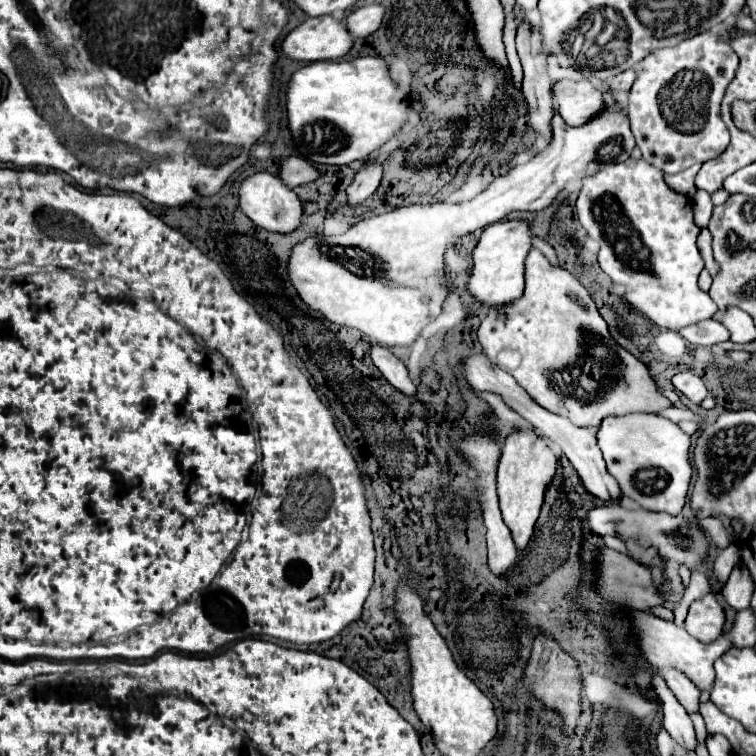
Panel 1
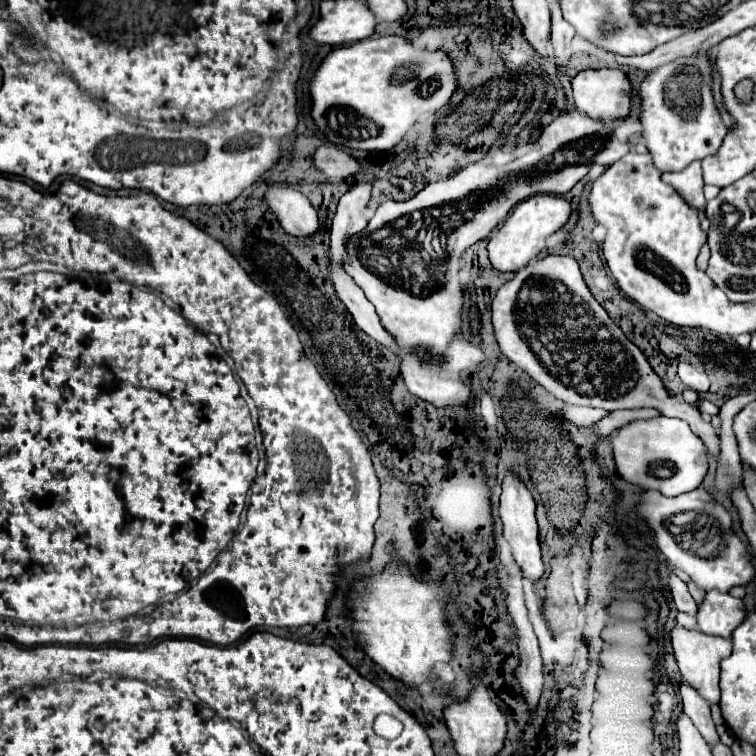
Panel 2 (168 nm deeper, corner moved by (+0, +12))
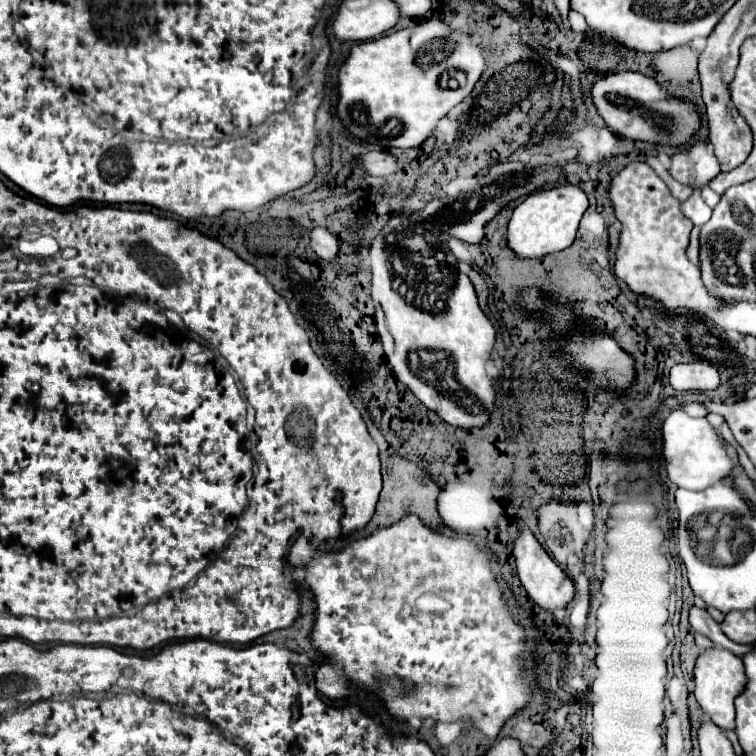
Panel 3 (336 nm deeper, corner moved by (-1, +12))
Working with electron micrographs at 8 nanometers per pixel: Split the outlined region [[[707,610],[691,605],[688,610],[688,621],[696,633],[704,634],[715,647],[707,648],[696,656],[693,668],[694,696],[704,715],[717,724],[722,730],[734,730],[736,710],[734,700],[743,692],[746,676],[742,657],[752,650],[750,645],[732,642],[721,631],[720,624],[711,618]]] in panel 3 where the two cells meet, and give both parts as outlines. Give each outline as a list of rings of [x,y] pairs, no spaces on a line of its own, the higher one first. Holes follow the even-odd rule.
[[[691,605],[688,610],[688,621],[696,633],[704,634],[715,647],[724,648],[733,652],[736,656],[743,657],[746,652],[752,650],[750,645],[739,644],[732,642],[721,631],[720,624],[711,618],[707,610],[699,608],[699,606]]]
[[[712,647],[701,651],[696,656],[693,668],[694,696],[704,715],[717,724],[722,730],[734,730],[736,710],[734,700],[743,692],[746,676],[742,657],[724,648]]]

